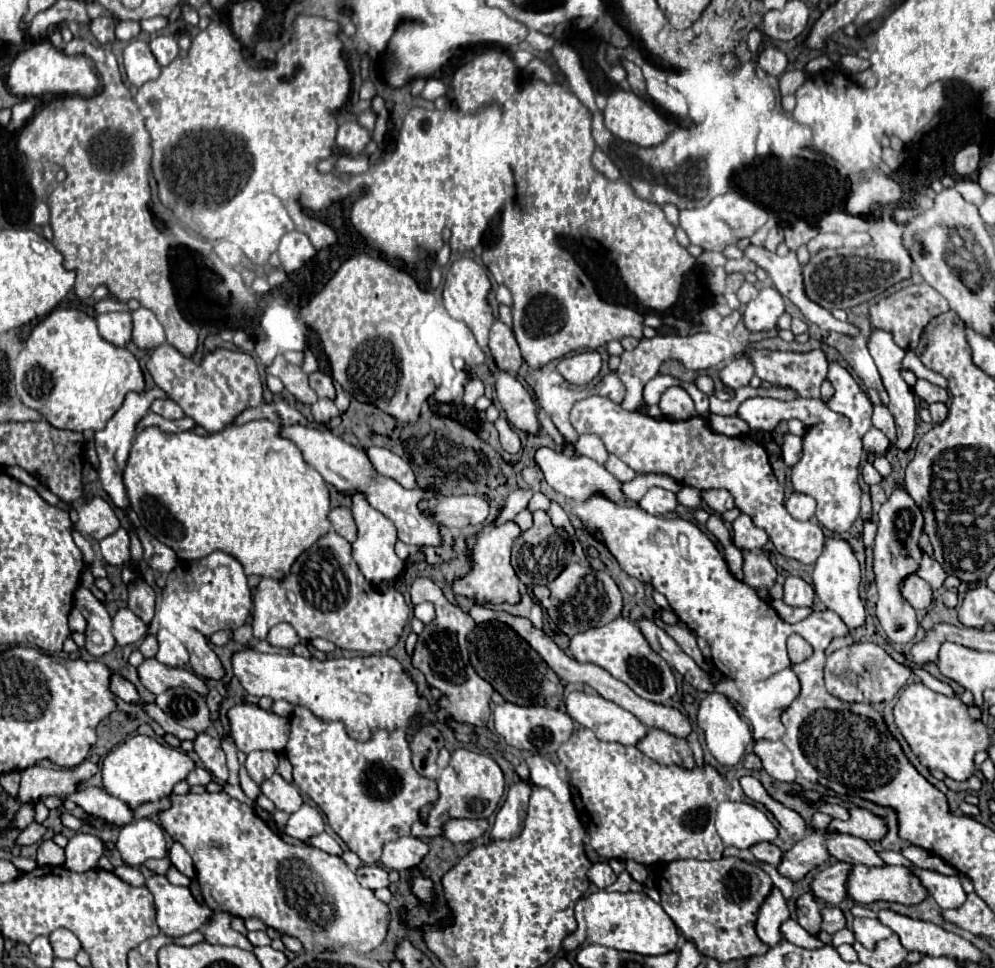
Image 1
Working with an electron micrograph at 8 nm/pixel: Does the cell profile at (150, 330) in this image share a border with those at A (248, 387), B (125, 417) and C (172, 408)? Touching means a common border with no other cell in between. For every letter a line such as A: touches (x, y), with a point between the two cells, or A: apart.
A: touches (157, 347)
B: apart
C: apart

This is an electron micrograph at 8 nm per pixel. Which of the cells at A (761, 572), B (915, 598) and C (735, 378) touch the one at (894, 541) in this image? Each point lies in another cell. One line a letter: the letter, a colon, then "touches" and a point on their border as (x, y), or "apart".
A: apart
B: touches (903, 594)
C: apart

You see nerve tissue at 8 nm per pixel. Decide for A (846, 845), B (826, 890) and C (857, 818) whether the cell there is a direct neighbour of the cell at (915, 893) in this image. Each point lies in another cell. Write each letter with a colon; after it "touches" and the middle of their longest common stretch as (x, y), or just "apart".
A: touches (868, 865)
B: touches (846, 881)
C: apart

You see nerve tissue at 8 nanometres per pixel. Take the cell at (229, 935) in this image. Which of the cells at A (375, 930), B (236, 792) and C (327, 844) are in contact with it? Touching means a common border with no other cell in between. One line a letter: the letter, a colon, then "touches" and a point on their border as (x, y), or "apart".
A: touches (225, 911)
B: apart
C: apart

